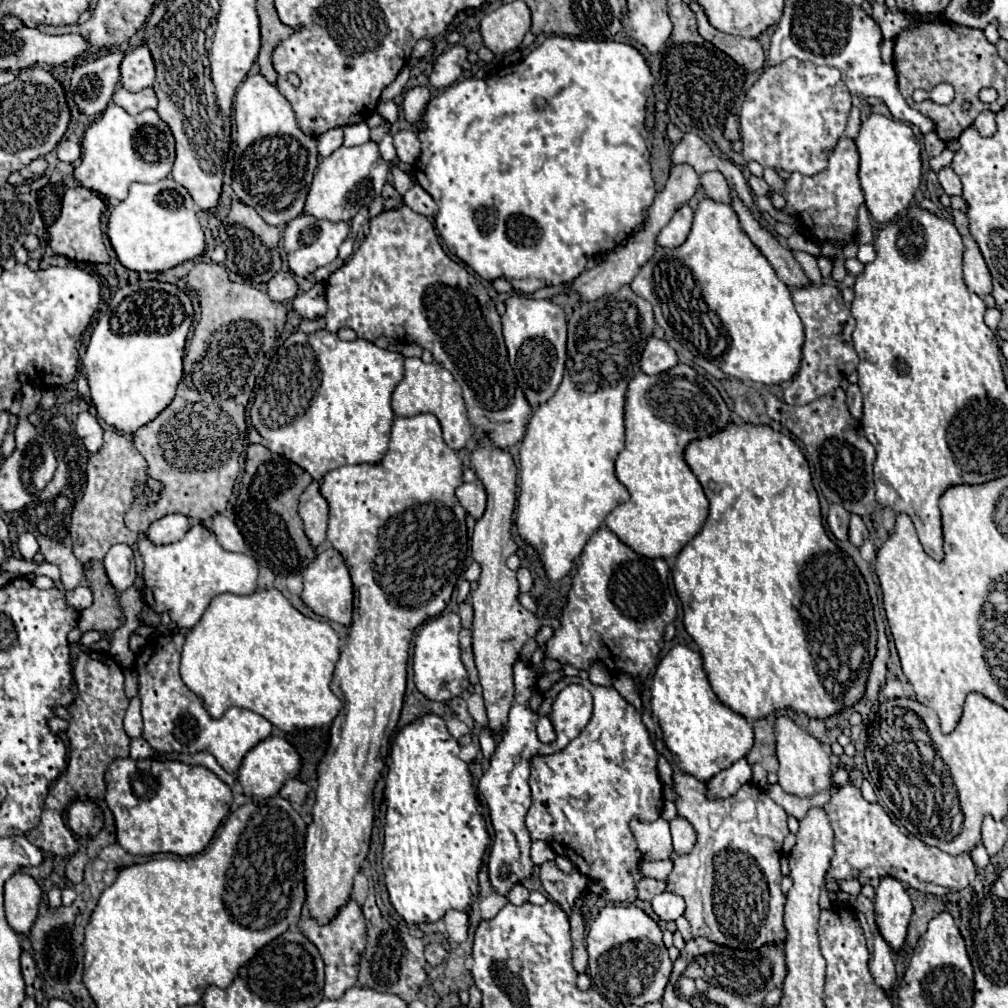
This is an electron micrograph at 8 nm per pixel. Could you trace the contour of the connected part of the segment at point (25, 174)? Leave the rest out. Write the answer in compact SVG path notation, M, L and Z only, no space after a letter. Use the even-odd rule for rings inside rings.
M36 158L34 162L30 162L28 166L24 166L24 168L20 170L20 176L22 176L22 178L26 178L26 180L32 180L32 178L42 176L46 168L48 168L46 160L44 160L44 158Z

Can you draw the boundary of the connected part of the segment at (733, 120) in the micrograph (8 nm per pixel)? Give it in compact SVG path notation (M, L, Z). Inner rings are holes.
M730 114L730 116L726 118L726 124L724 124L724 138L730 140L730 142L740 138L740 124L738 124L736 114Z

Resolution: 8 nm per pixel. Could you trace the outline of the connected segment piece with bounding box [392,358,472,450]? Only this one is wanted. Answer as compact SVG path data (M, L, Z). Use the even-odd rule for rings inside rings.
M406 358L404 376L392 392L392 410L396 416L416 416L422 412L436 414L444 432L444 442L452 450L464 448L472 438L472 426L466 416L462 388L456 384L454 376L442 364L436 364L436 362L426 364L420 358Z

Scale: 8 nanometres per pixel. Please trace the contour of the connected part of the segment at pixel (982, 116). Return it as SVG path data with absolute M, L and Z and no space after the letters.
M990 110L980 112L980 114L976 116L976 120L974 120L972 126L980 132L980 136L984 136L984 138L992 136L992 134L996 132L996 120L994 120L994 114L992 114Z

